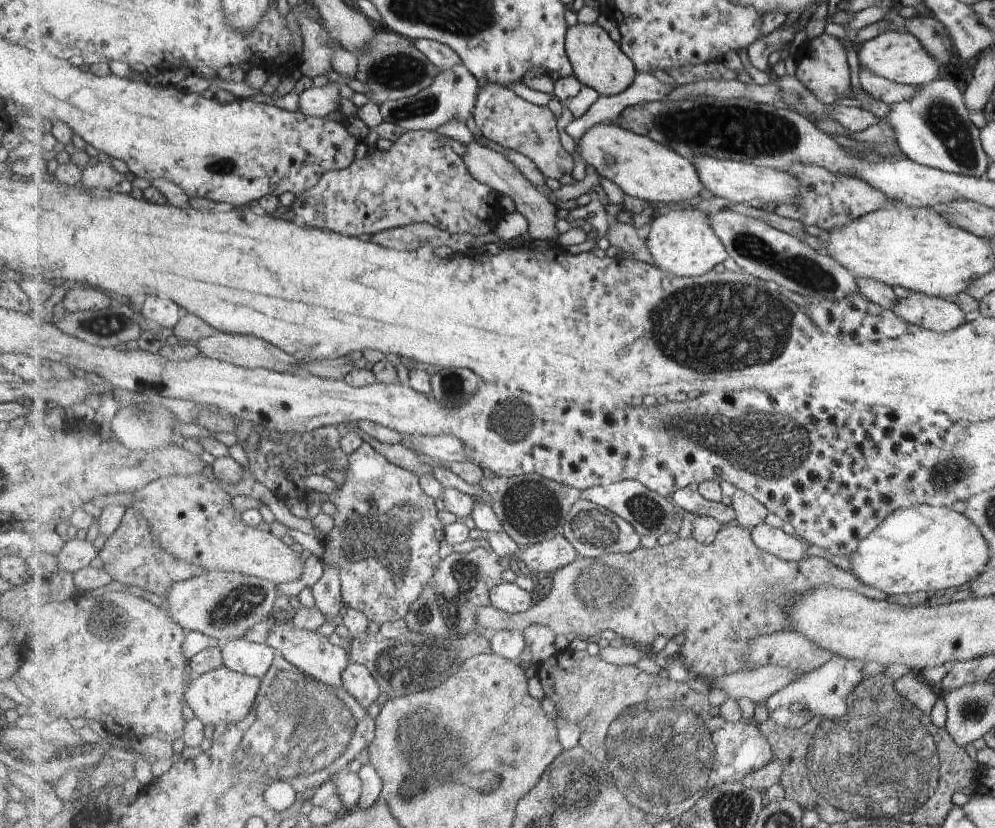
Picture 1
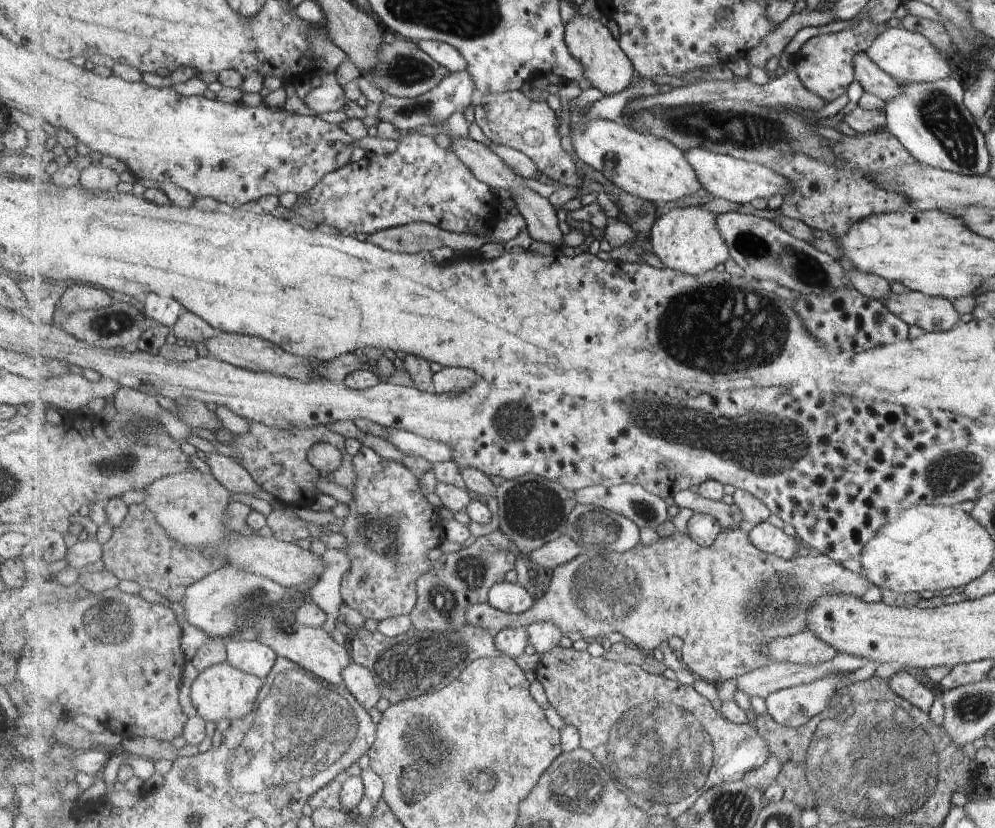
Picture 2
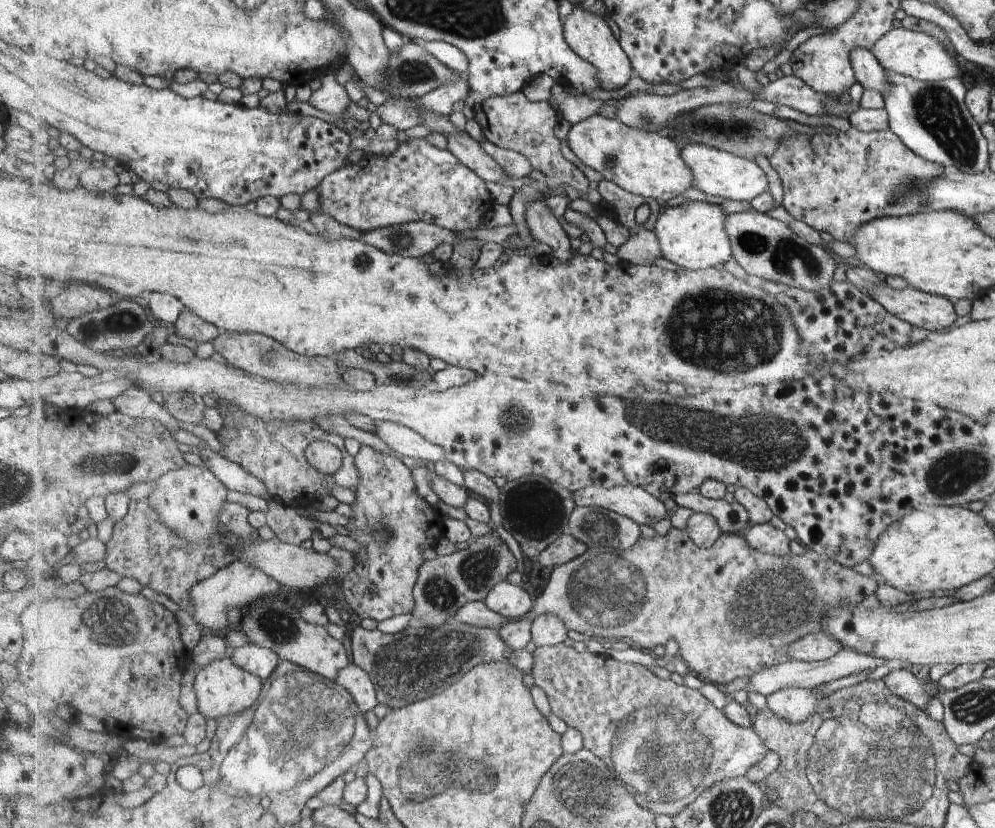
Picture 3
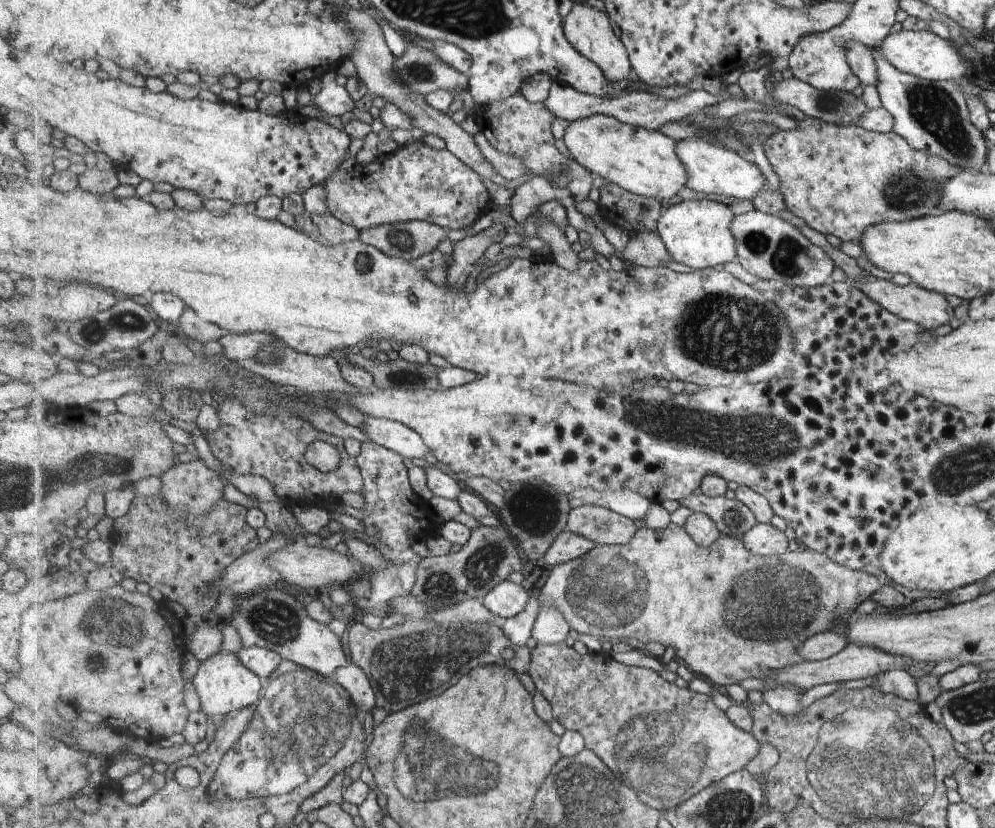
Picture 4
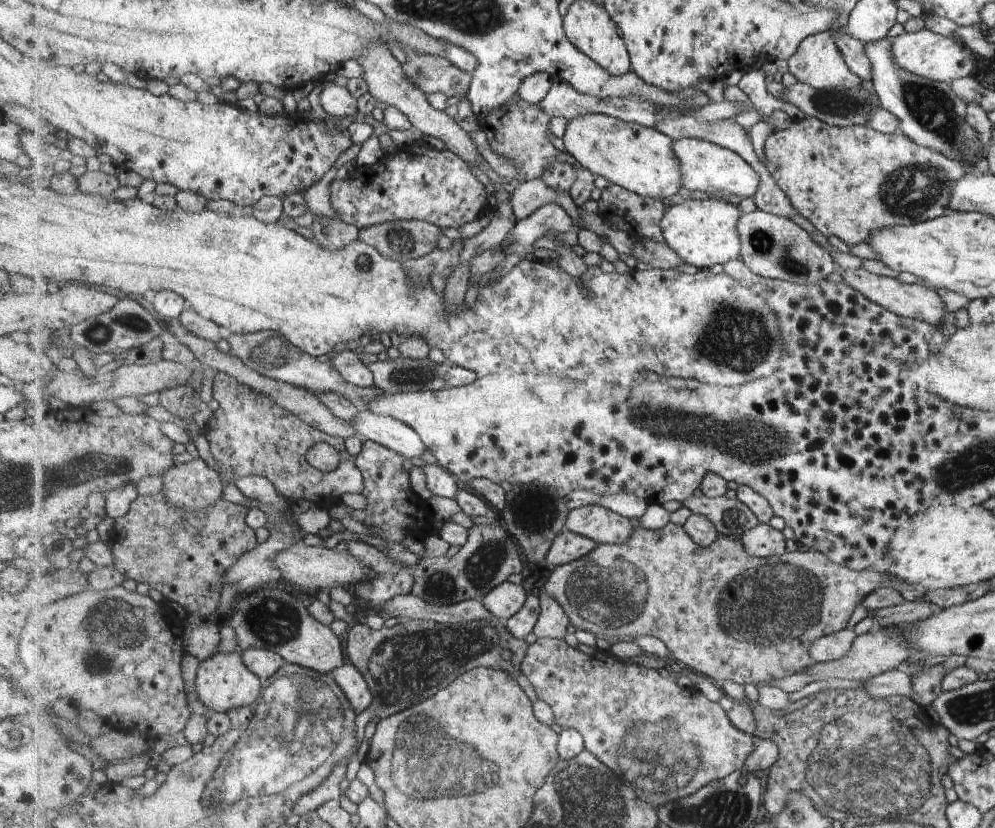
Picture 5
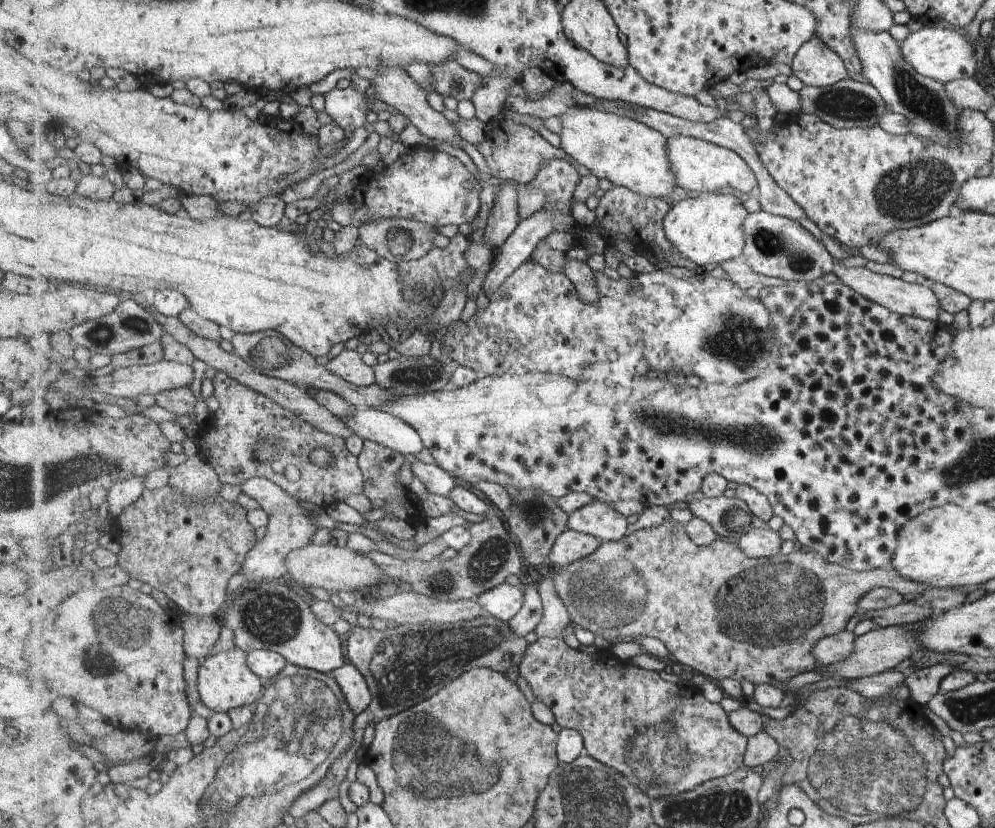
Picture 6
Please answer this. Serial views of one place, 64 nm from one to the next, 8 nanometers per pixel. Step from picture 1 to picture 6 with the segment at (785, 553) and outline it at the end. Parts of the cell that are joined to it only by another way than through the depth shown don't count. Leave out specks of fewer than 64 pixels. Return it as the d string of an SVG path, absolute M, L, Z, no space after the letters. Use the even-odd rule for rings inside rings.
M769 527L754 528L740 538L738 545L752 559L764 559L779 555L783 538Z

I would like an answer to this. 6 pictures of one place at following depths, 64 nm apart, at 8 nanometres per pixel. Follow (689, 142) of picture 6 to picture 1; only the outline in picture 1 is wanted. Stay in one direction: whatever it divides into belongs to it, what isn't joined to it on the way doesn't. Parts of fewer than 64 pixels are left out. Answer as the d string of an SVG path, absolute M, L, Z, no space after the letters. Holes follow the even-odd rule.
M697 157L692 161L700 172L704 185L715 196L727 198L732 202L746 202L748 204L757 199L765 201L766 204L768 202L783 204L800 201L800 179L782 169L757 166L753 163L731 159L721 160L715 157Z

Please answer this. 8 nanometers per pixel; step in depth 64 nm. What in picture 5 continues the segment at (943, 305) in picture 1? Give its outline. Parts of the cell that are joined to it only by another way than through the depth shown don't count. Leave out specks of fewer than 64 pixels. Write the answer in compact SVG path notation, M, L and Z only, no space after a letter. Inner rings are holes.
M861 267L855 270L839 269L839 272L841 272L845 283L852 286L855 290L861 291L867 298L884 307L885 310L892 311L902 317L911 317L912 319L929 323L931 326L941 325L941 318L943 318L945 310L943 302L941 302L939 295L933 288L930 289L929 286L920 282L912 284L901 283L895 278L880 276Z

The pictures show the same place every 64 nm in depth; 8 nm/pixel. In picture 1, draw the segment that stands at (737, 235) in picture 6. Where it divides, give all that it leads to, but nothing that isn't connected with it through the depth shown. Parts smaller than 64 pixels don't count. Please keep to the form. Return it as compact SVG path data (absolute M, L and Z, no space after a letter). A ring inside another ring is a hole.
M695 208L676 209L656 216L645 241L655 266L680 277L703 277L730 256L726 244L713 228L710 214Z

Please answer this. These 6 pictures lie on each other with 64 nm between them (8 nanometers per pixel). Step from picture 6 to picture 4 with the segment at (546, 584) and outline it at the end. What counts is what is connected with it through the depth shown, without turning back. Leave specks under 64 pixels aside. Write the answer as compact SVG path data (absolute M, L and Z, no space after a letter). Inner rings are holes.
M547 607L538 614L532 636L537 643L557 644L569 636L569 624L557 608Z

